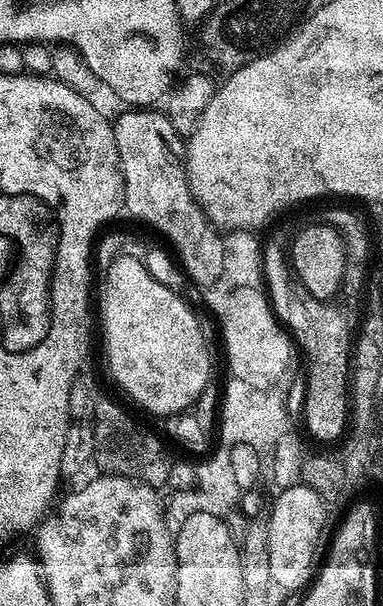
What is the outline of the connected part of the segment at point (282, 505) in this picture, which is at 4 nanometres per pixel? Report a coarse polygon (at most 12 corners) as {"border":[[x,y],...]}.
{"border":[[303,483],[267,512],[278,589],[304,589],[327,505]]}

